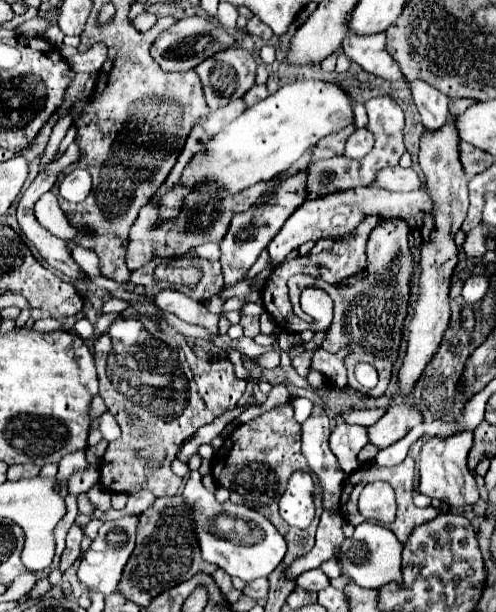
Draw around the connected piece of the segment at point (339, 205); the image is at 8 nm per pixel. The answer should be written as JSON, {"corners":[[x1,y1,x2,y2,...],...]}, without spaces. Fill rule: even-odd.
{"corners":[[359,187,359,189,347,189,339,193,325,195,323,199,315,201,305,201,281,227,277,237,267,245,271,265,267,265,259,275,257,275,257,287,263,287,265,281,269,279,269,273,273,273,273,267,283,263,295,249,299,249,301,243,305,241,321,241,321,239,341,239,349,233,353,233,359,223,369,217,377,215,379,219,407,219,415,217,417,213,433,213,433,199,427,189,411,191,411,193,393,193,377,187]]}

